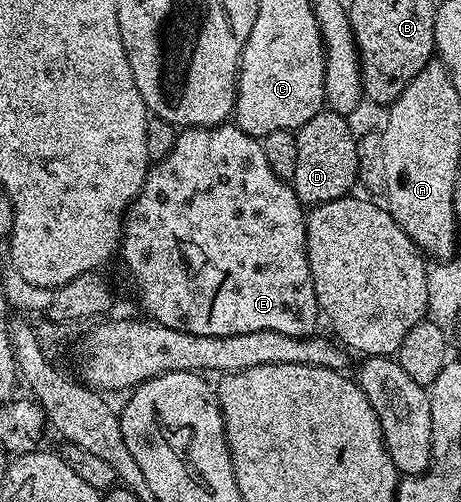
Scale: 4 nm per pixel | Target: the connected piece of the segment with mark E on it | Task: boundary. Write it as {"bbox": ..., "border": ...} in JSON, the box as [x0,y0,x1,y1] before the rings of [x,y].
{"bbox":[119,121,319,339],"border":[[[229,121],[219,127],[186,127],[178,134],[171,153],[167,153],[167,157],[156,160],[150,166],[145,184],[142,185],[137,198],[129,204],[123,216],[119,259],[125,262],[125,267],[129,270],[134,285],[137,286],[137,299],[141,302],[142,309],[146,311],[144,314],[152,322],[196,335],[227,337],[239,333],[255,333],[259,329],[271,329],[275,333],[287,333],[291,337],[304,339],[318,330],[317,319],[319,320],[317,298],[307,261],[306,214],[306,208],[299,201],[292,186],[272,172],[261,143],[254,136],[243,133],[243,129]]]}

